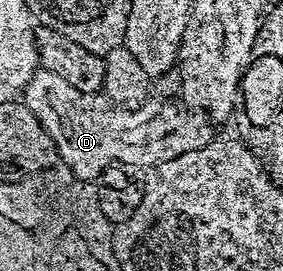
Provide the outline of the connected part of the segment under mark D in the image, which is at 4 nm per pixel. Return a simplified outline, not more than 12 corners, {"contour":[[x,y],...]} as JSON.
{"contour":[[35,69],[24,104],[59,162],[97,179],[215,136],[203,114],[147,99],[100,105]]}

